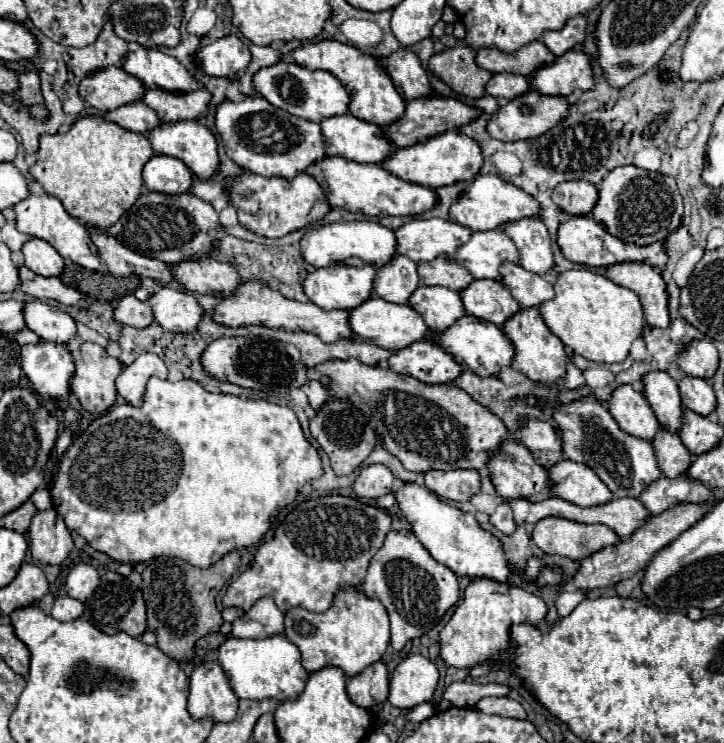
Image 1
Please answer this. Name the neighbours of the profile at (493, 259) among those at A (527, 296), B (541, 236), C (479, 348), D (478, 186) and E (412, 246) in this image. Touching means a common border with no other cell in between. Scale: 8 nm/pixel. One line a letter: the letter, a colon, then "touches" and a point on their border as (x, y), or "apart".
A: touches (502, 263)
B: touches (512, 242)
C: apart
D: touches (487, 230)
E: touches (462, 243)

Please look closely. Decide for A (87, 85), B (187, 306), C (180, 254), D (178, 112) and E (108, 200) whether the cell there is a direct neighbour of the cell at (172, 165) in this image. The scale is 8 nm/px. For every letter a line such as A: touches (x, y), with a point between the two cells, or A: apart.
A: apart
B: apart
C: touches (166, 193)
D: apart
E: touches (141, 171)

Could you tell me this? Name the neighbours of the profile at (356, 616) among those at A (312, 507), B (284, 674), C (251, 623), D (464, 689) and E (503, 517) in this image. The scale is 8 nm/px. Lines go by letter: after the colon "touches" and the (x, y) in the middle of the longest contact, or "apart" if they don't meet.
A: touches (326, 609)
B: touches (299, 652)
C: touches (284, 623)
D: apart
E: apart

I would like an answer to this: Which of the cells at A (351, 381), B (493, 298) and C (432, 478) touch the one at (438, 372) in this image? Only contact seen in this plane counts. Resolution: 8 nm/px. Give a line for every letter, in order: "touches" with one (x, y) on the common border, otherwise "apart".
A: touches (415, 377)
B: apart
C: apart

